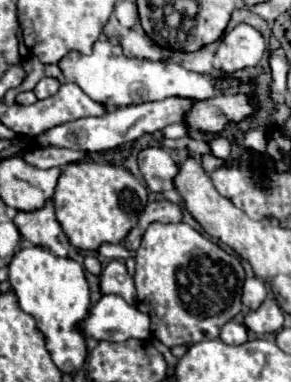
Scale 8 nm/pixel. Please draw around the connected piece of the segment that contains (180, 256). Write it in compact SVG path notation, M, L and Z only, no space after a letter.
M184 222L150 224L136 252L138 306L150 316L152 334L168 346L218 338L222 326L242 312L244 280L246 272L236 254L228 254Z

